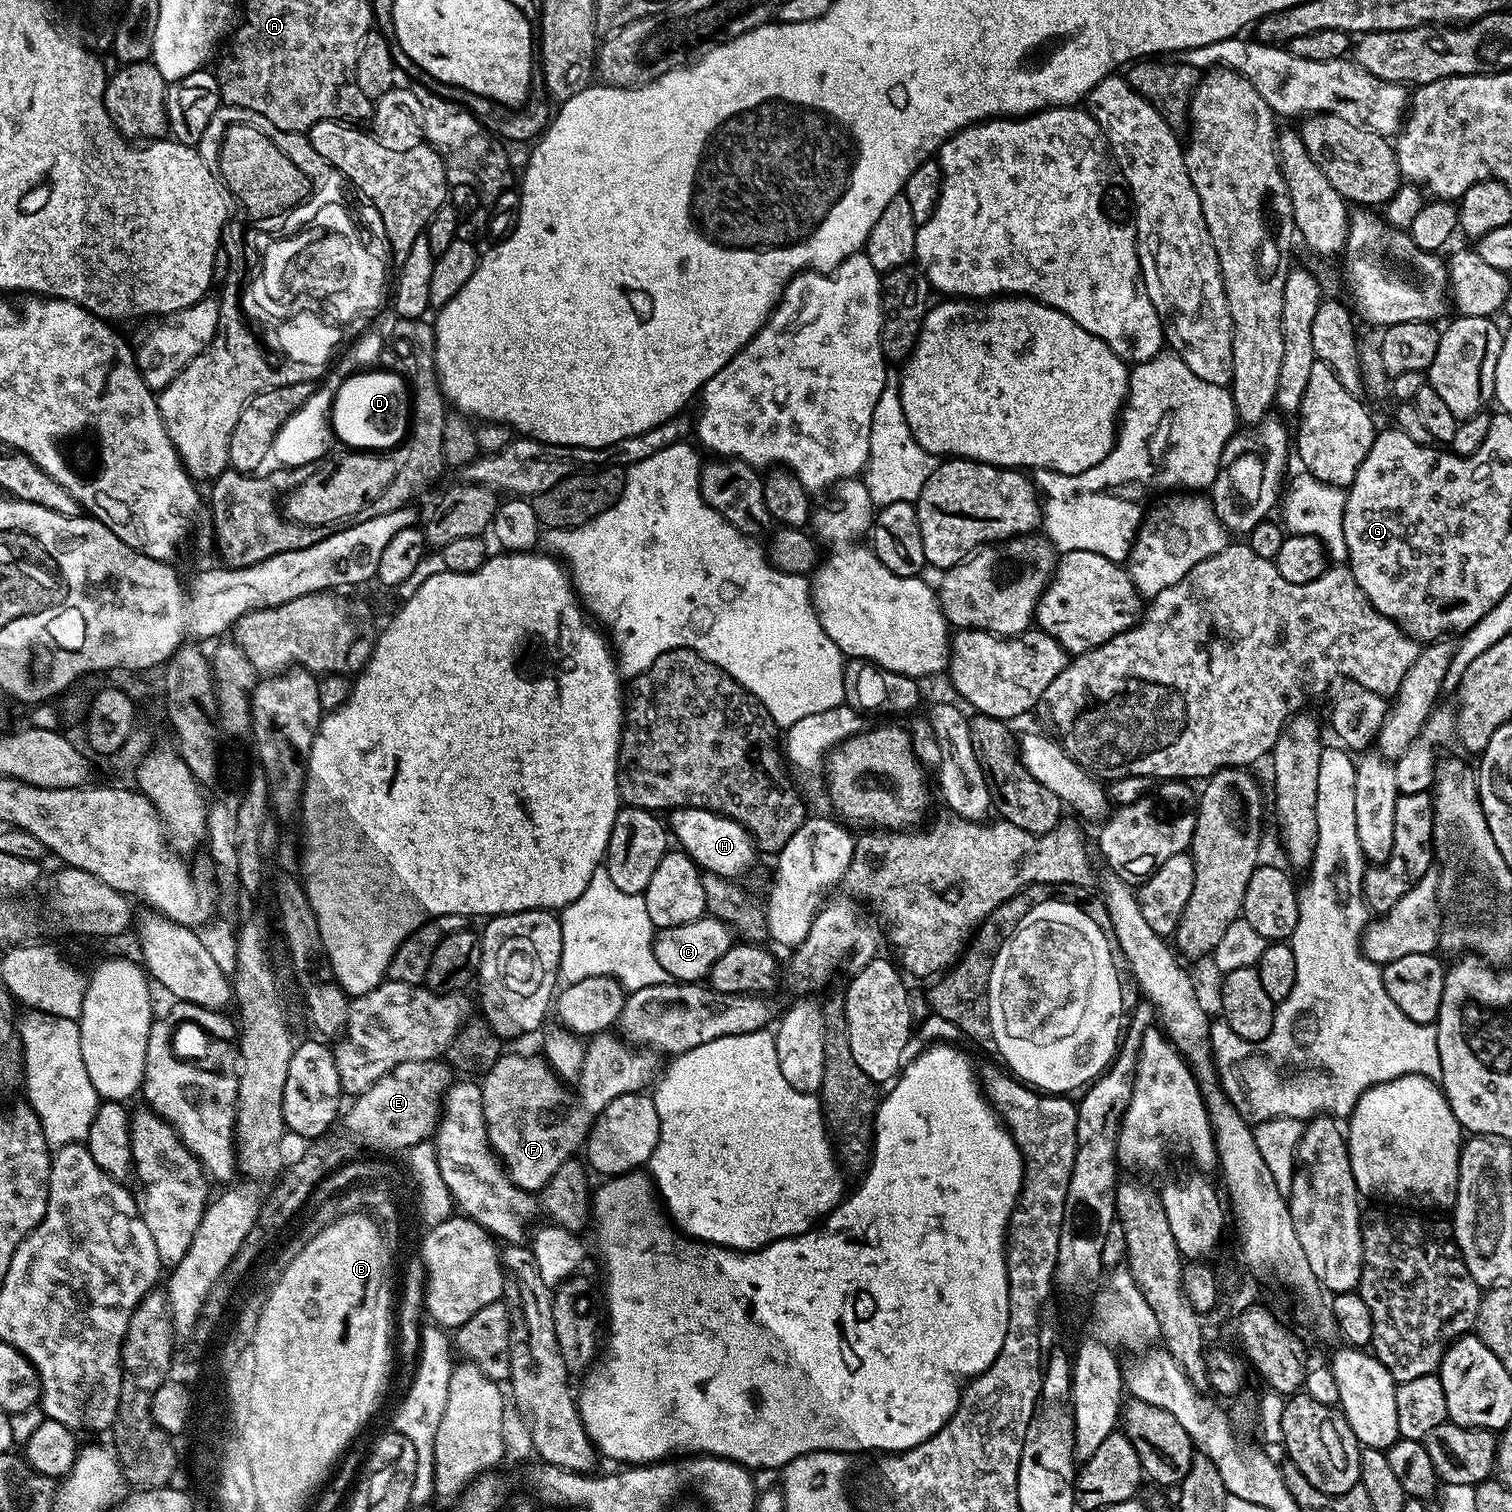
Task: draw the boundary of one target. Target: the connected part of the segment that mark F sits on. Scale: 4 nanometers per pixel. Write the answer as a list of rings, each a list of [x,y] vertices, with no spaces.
[[[601,1034],[587,1041],[581,1073],[574,1086],[577,1100],[566,1089],[569,1087],[559,1080],[539,1055],[536,1057],[504,1054],[498,1062],[494,1062],[491,1070],[483,1073],[480,1093],[484,1107],[484,1124],[488,1127],[488,1142],[493,1153],[502,1161],[509,1180],[521,1191],[529,1194],[539,1193],[546,1186],[546,1182],[550,1182],[558,1166],[573,1159],[577,1155],[576,1151],[581,1151],[593,1122],[604,1107],[624,1092],[636,1092],[641,1087],[639,1084],[644,1080],[644,1071],[651,1066],[653,1057],[647,1051],[629,1046],[619,1035],[612,1035]]]

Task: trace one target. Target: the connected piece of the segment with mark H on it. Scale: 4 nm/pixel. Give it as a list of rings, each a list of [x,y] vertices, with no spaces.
[[[674,808],[667,813],[666,824],[670,836],[678,843],[679,851],[689,856],[697,868],[713,876],[740,878],[752,868],[758,849],[752,835],[738,822],[705,808]]]

